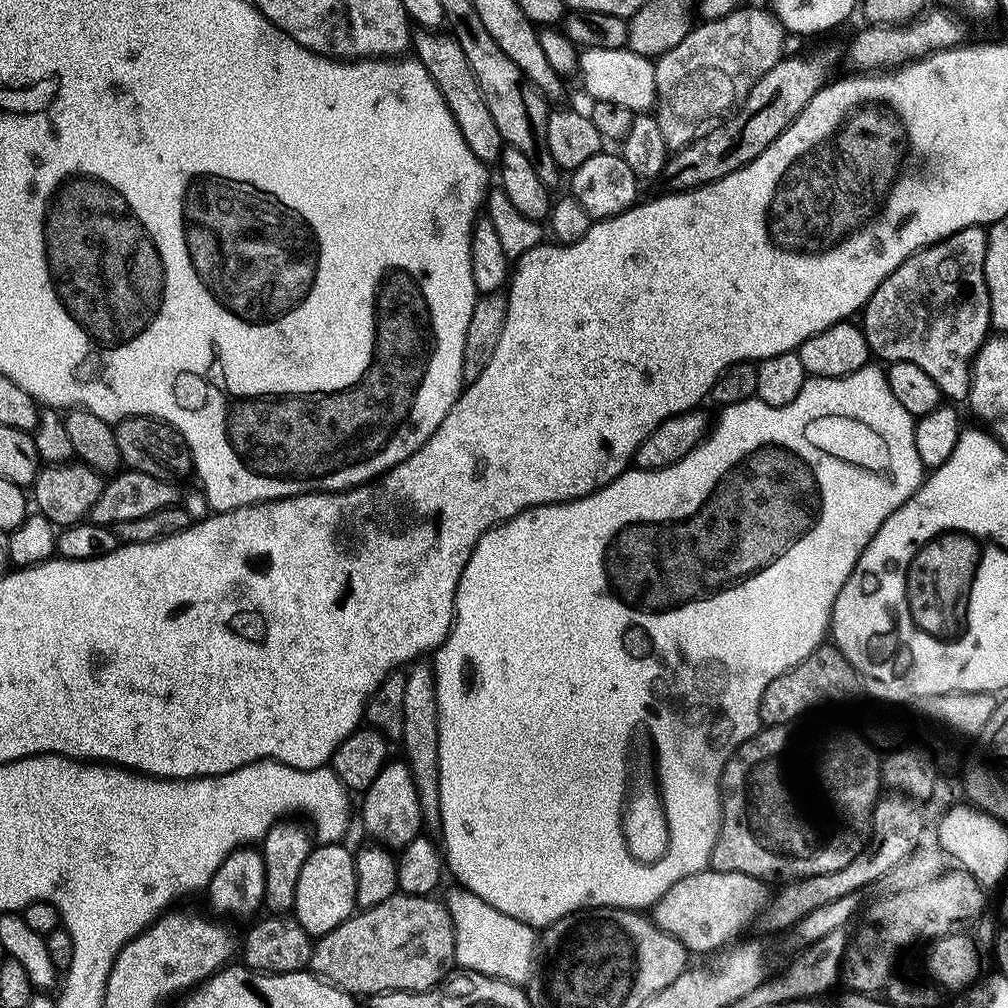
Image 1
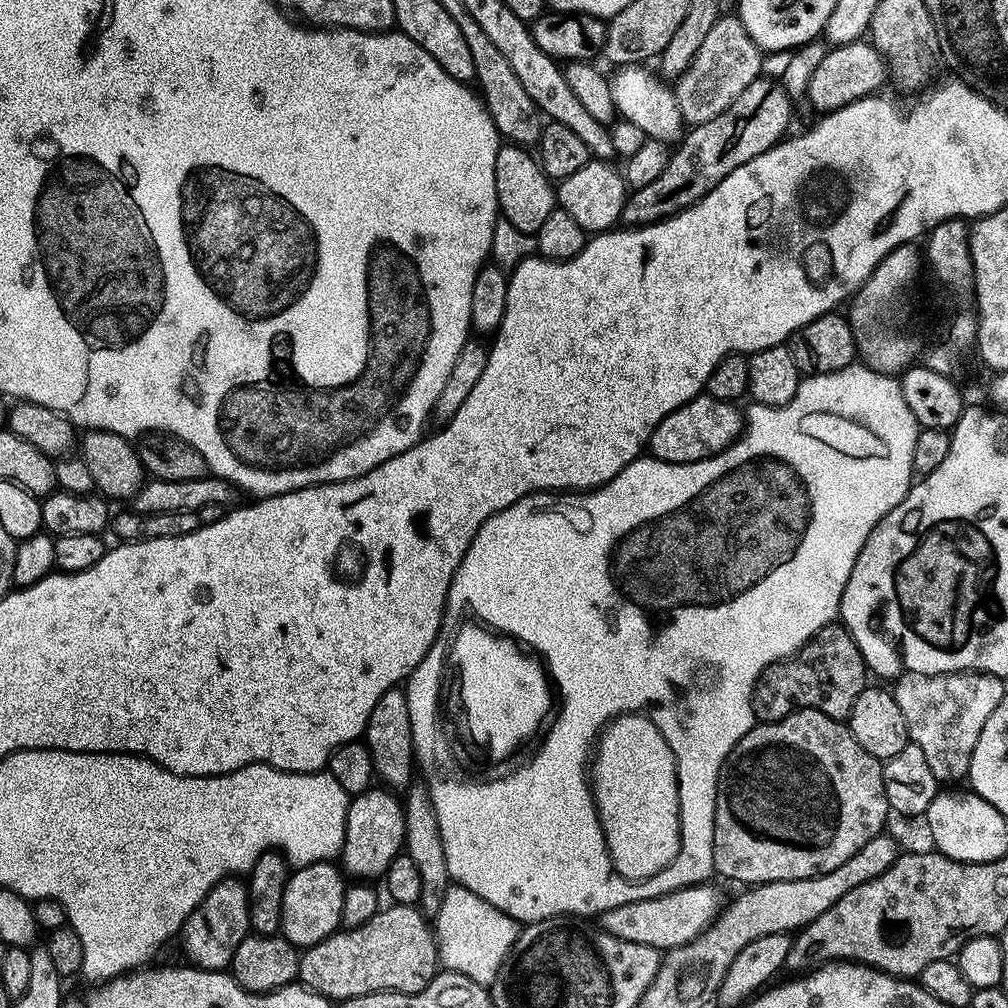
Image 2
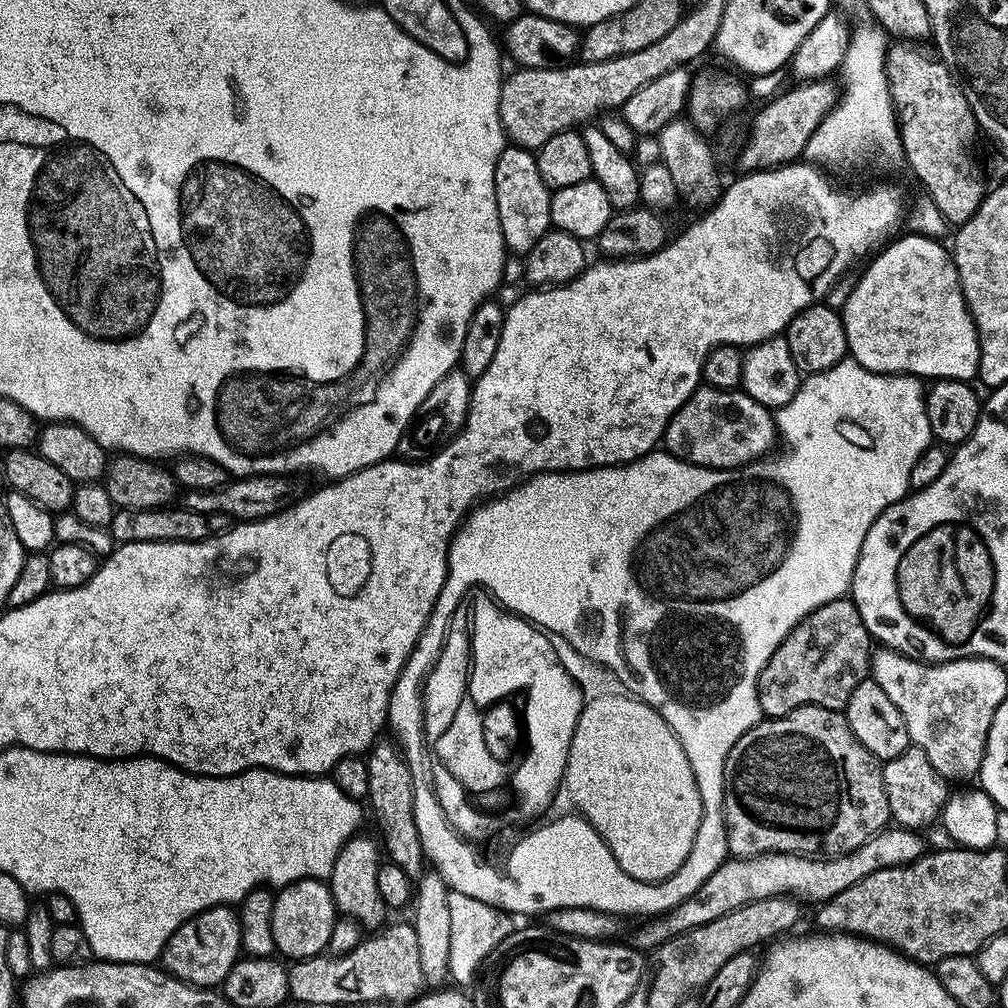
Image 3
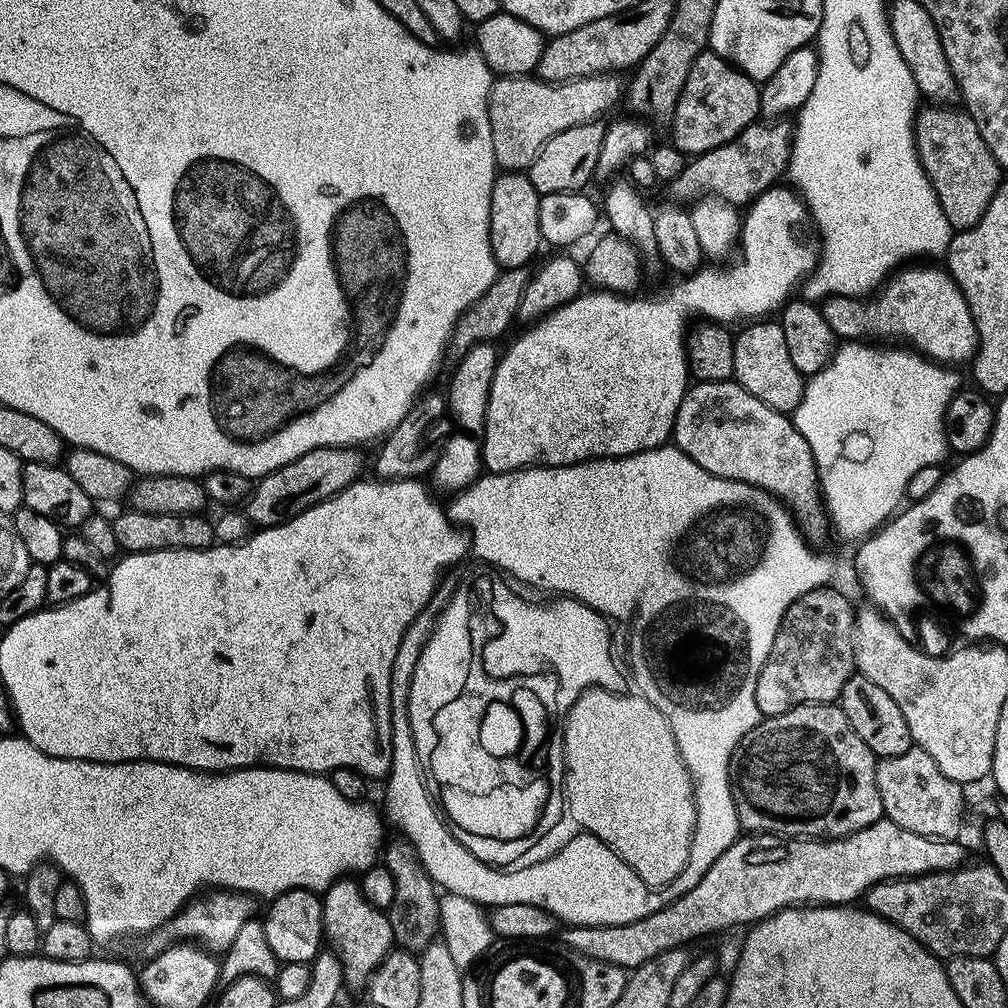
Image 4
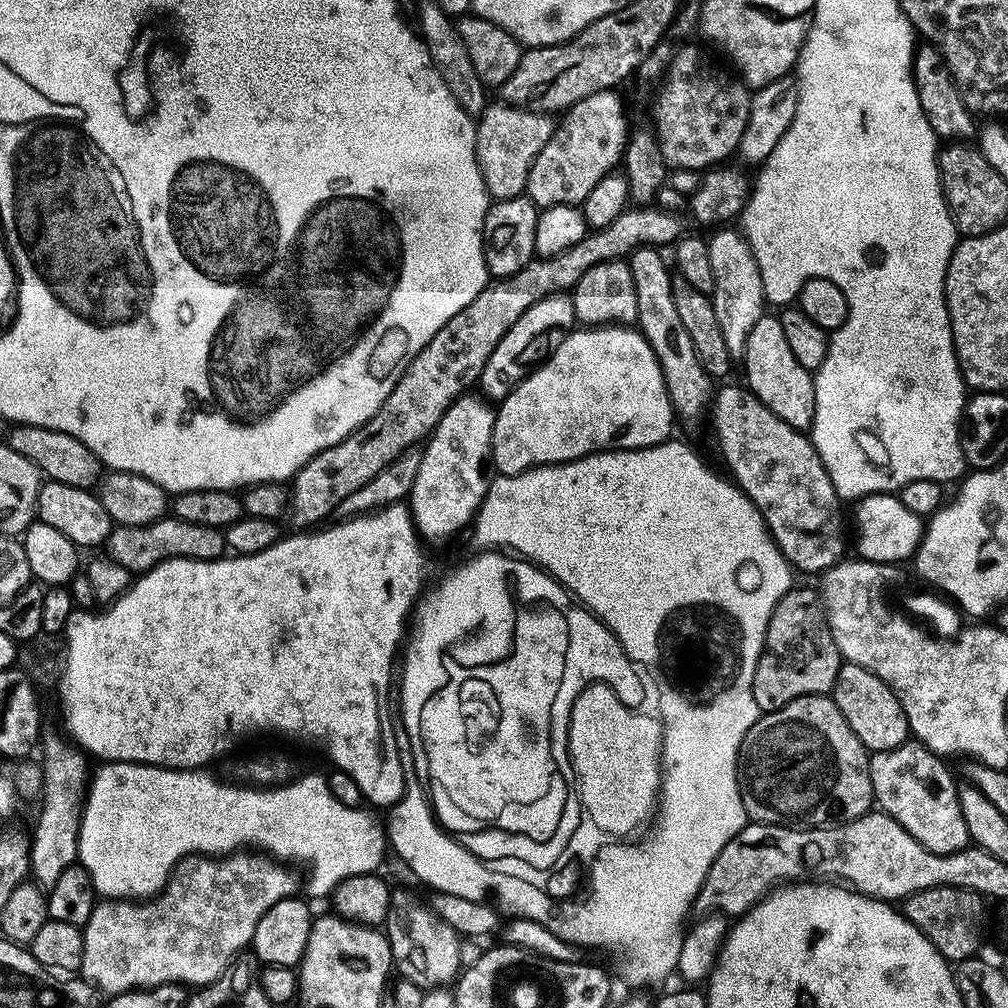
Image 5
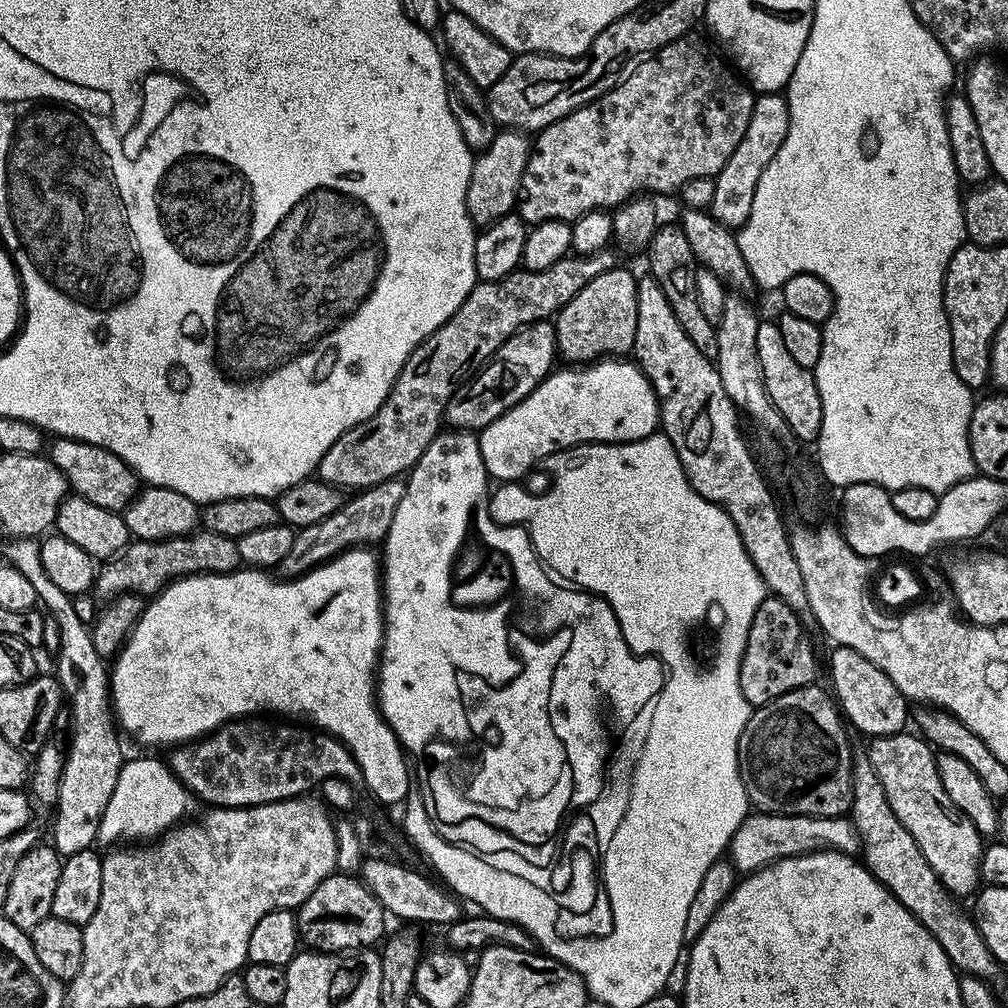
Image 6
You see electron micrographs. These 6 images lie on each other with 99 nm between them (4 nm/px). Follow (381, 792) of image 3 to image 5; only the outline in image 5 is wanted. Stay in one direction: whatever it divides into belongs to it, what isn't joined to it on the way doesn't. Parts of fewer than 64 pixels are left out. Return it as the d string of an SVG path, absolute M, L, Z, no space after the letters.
M398 886L393 887L392 905L386 914L382 928L392 947L395 971L397 973L400 971L399 975L403 979L415 984L423 981L428 986L448 986L459 977L462 971L460 962L462 937L449 924L440 920L435 908L425 901L424 904L416 900L414 893Z

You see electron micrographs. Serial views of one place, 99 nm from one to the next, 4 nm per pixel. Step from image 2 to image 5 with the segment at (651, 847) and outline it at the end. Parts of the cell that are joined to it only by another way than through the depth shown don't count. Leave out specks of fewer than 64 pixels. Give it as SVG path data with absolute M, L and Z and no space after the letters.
M592 683L582 689L576 699L576 704L572 707L572 713L568 719L568 742L566 745L566 756L576 757L576 776L580 776L580 792L584 792L585 801L591 803L591 810L596 815L599 824L610 825L615 832L626 832L628 829L636 827L648 814L648 809L657 811L660 799L660 781L662 779L662 749L664 747L664 729L655 715L647 716L644 712L635 712L632 708L624 705L625 701L617 696L613 688L602 683Z

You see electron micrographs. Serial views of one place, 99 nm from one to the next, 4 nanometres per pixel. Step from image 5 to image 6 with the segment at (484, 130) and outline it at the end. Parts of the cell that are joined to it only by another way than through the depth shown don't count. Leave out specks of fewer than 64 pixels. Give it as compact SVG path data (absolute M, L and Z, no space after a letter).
M500 130L497 131L494 142L486 146L472 161L472 173L470 182L466 190L466 210L468 216L472 219L473 225L487 226L498 222L498 218L513 215L520 199L520 183L522 174L526 170L528 155L532 153L532 144L529 137L519 130Z

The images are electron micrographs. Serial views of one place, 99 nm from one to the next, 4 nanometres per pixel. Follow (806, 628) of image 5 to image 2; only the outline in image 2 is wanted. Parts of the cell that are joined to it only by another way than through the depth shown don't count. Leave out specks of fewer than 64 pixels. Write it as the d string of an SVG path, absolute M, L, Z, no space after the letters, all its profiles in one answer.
M839 623L828 624L792 656L772 664L756 680L752 715L761 724L773 724L802 708L813 708L835 720L847 721L850 710L866 686L870 673L849 634Z

